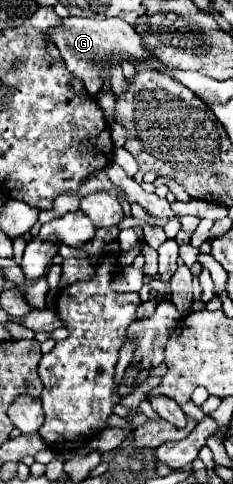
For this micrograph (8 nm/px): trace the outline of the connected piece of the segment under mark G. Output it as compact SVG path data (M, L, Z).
M66 16L62 18L60 26L54 26L48 30L48 40L52 40L66 62L66 68L76 74L84 86L90 98L96 99L98 92L102 90L102 84L106 82L106 72L102 68L102 62L108 60L146 60L148 52L144 52L144 46L140 42L140 36L132 28L132 24L124 22L122 18L104 18L104 20L90 20L80 16Z

